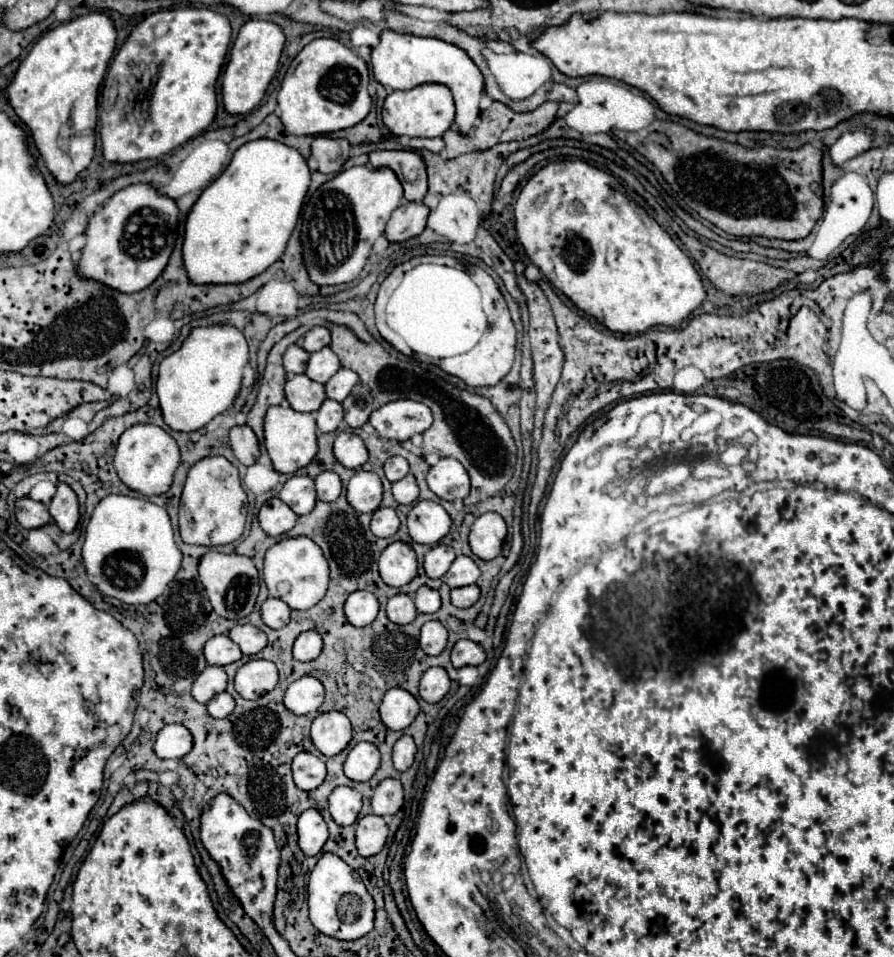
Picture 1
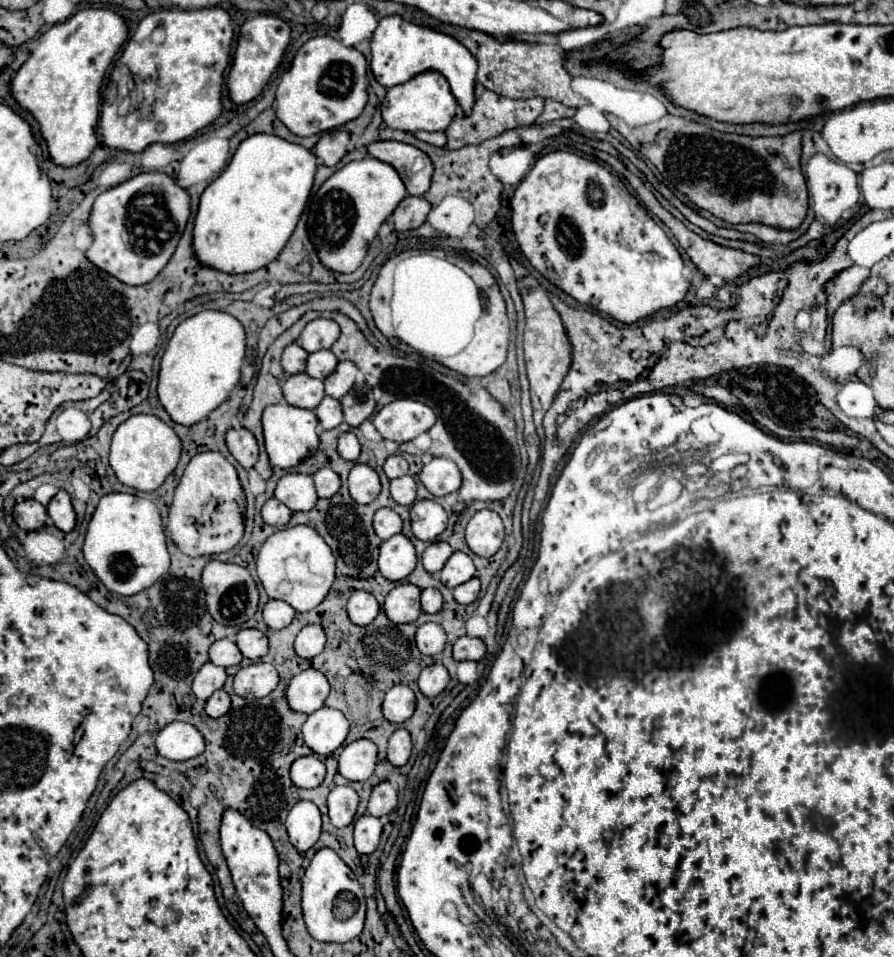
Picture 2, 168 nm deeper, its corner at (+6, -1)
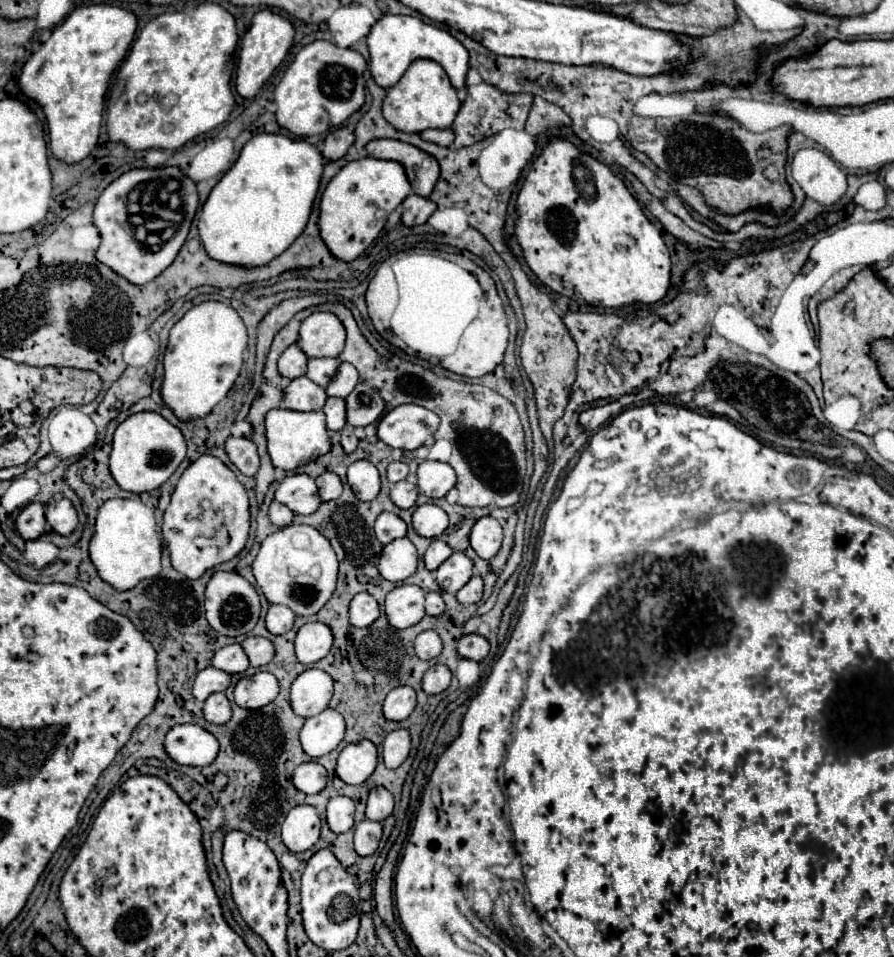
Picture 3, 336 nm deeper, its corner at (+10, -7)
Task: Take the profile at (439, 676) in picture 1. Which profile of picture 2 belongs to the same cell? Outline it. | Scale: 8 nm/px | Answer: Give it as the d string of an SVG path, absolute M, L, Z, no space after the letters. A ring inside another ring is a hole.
M437 661L429 667L425 667L419 675L419 689L425 697L437 697L449 683L449 673L447 669Z

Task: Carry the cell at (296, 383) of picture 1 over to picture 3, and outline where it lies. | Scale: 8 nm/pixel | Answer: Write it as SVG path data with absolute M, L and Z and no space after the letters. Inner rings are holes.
M297 377L289 383L283 407L293 411L319 411L327 401L327 393L323 387L315 385L309 377Z

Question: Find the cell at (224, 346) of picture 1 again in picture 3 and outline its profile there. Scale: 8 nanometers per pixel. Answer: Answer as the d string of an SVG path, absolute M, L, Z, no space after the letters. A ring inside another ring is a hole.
M203 301L199 305L193 305L169 331L169 345L165 351L165 359L163 359L163 367L165 367L165 375L163 375L163 387L161 387L161 395L167 407L173 409L173 413L187 421L187 419L199 419L205 417L207 413L211 413L211 409L229 393L229 389L233 387L239 369L243 365L243 351L247 347L247 329L243 319L239 317L239 313L221 303L221 301Z

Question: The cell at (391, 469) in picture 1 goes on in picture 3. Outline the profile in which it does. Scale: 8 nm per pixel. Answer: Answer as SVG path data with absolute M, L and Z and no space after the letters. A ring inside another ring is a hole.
M395 461L395 463L391 463L391 465L387 467L387 479L389 479L391 483L397 483L397 481L405 479L407 473L409 473L409 465L403 463L403 461Z

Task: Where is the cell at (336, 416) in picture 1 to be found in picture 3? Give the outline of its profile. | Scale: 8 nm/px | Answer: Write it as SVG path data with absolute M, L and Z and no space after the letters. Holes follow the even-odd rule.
M329 397L323 413L327 415L327 429L329 431L341 431L347 423L347 409L345 409L345 401L341 397Z

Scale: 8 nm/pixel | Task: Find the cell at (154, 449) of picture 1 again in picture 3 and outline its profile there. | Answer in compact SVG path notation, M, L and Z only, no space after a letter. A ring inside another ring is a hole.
M143 411L133 413L123 423L119 423L113 435L109 469L121 489L131 493L145 493L161 487L177 471L185 455L187 449L183 433L175 425L171 425L163 415L155 411Z

